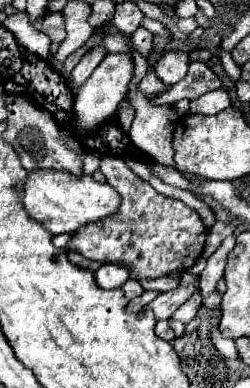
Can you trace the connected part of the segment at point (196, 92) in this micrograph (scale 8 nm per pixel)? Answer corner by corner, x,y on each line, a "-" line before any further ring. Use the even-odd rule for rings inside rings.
190,63
190,69
186,73
186,77
174,85
170,91
160,95
160,103
170,103
174,105
180,99
196,99
212,89
218,89
222,85
222,81
218,79
218,75
206,65
206,63

